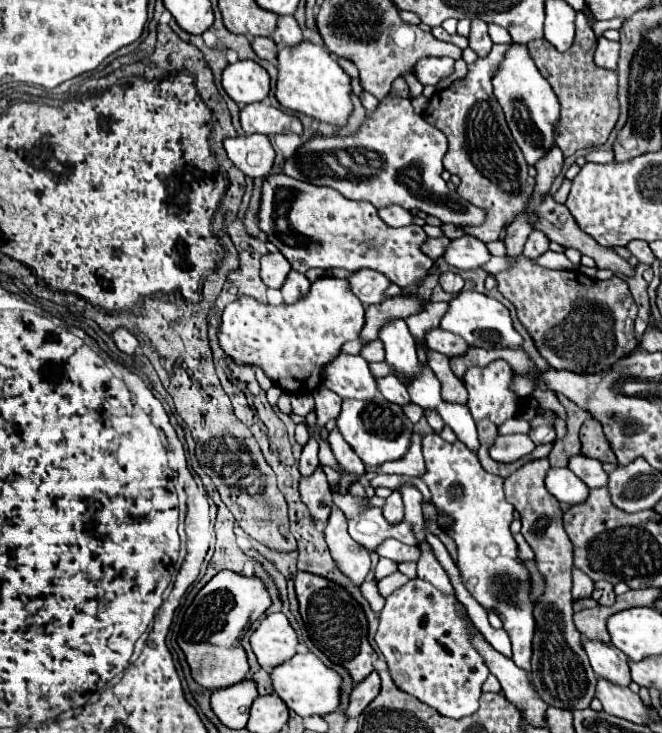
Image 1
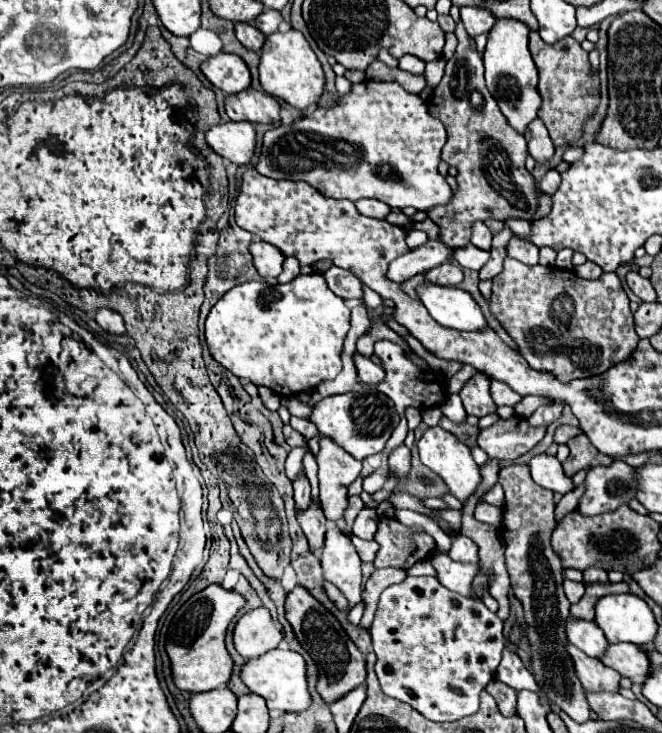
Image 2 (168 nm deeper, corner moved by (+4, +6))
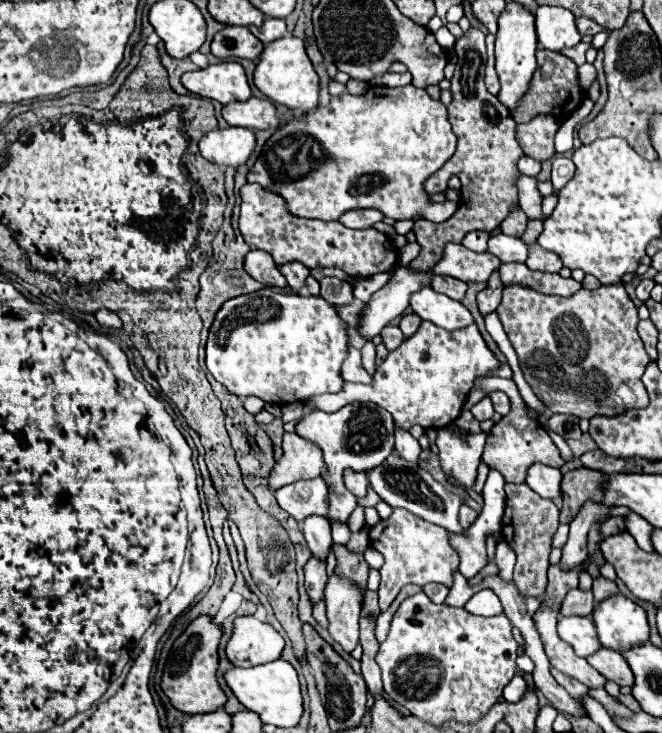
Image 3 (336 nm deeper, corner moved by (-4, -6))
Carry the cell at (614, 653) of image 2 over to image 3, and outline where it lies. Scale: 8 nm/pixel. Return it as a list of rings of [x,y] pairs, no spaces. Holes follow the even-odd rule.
[[[602,648],[594,656],[588,658],[588,662],[608,680],[614,680],[620,686],[632,686],[634,684],[634,672],[630,670],[628,662],[620,652]]]

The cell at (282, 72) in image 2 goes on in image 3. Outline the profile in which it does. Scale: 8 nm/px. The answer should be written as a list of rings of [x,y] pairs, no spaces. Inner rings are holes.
[[[284,36],[282,40],[264,46],[264,52],[254,70],[254,84],[272,102],[284,104],[288,108],[300,108],[304,114],[318,106],[320,80],[310,58],[306,56],[304,42],[296,36]]]

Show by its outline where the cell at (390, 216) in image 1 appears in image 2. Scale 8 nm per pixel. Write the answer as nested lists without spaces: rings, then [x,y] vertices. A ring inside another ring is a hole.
[[[356,200],[354,206],[358,208],[358,212],[362,212],[362,216],[370,216],[370,218],[386,218],[386,214],[390,212],[390,206],[378,200]]]

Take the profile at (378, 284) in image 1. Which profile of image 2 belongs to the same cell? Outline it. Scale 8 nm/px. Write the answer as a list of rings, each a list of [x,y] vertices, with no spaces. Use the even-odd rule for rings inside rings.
[[[330,266],[326,272],[322,272],[322,276],[326,278],[326,284],[336,296],[342,296],[344,300],[362,298],[362,282],[350,270]]]

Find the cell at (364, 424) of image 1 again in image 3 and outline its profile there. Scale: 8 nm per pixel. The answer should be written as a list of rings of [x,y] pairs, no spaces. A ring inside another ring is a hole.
[[[354,402],[354,404],[348,404],[344,408],[340,408],[338,412],[320,412],[320,410],[312,410],[308,412],[296,426],[296,434],[318,444],[320,450],[324,452],[324,464],[326,464],[326,476],[322,474],[322,478],[326,480],[326,484],[330,486],[330,514],[328,518],[334,518],[334,520],[340,520],[340,522],[346,522],[348,516],[352,514],[352,510],[358,505],[357,498],[346,489],[343,484],[343,472],[346,468],[352,468],[352,470],[372,470],[376,466],[380,466],[394,450],[394,418],[388,410],[380,408],[378,404],[374,402]]]

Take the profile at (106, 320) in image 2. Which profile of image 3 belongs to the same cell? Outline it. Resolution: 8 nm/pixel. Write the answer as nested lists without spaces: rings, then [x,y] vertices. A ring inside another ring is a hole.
[[[110,310],[96,312],[96,320],[98,320],[98,324],[102,328],[114,328],[114,330],[120,330],[122,328],[122,320],[114,312],[110,312]]]

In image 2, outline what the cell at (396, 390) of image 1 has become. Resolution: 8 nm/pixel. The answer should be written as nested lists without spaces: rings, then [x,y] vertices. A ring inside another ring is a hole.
[[[354,354],[354,364],[356,364],[356,372],[358,372],[358,380],[364,384],[378,384],[384,378],[384,370],[374,364],[370,358],[362,356],[362,354]]]

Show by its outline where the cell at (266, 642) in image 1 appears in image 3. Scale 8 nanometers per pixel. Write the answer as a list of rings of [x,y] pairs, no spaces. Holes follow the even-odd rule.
[[[240,616],[234,620],[234,634],[228,640],[226,654],[234,666],[250,668],[278,660],[284,650],[282,636],[266,622],[254,616]]]

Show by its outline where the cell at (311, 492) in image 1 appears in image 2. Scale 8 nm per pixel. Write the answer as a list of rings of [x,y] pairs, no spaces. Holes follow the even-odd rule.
[[[312,502],[312,506],[306,512],[298,512],[298,524],[304,536],[308,538],[310,552],[318,554],[324,544],[324,530],[326,530],[326,518],[322,508],[316,502]]]

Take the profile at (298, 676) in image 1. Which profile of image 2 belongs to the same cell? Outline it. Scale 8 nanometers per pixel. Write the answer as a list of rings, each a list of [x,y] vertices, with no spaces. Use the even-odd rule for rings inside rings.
[[[274,648],[254,660],[246,660],[240,678],[246,688],[266,700],[270,710],[284,710],[284,712],[302,712],[310,706],[310,694],[306,690],[306,666],[304,658],[290,648]]]

